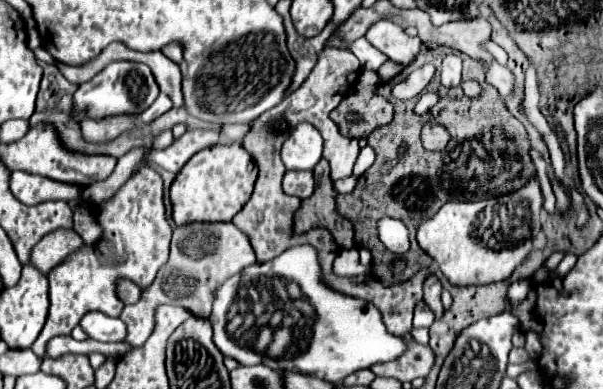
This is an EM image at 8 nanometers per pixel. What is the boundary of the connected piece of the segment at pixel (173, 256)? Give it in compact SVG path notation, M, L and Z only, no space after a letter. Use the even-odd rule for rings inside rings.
M192 223L176 227L170 245L170 259L156 275L156 281L142 291L142 301L126 305L120 319L126 323L126 341L130 347L140 347L154 329L154 307L160 303L180 305L196 317L210 317L214 305L214 293L218 285L228 281L232 275L256 263L254 251L248 237L232 223ZM178 277L186 277L188 283L178 283Z

